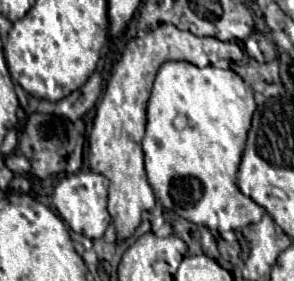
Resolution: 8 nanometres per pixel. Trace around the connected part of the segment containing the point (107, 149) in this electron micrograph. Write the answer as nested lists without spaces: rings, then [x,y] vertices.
[[[159,25],[159,29],[149,31],[143,37],[135,37],[127,43],[121,59],[113,65],[111,79],[107,83],[105,95],[97,105],[97,115],[93,121],[93,131],[89,137],[89,165],[95,173],[109,179],[109,215],[113,219],[117,243],[125,241],[141,225],[143,211],[155,207],[155,195],[147,181],[143,167],[141,139],[145,135],[145,109],[151,95],[153,79],[165,61],[187,59],[197,67],[211,65],[215,61],[237,61],[243,51],[235,43],[223,43],[213,37],[197,37],[189,31],[179,31],[175,25]]]

